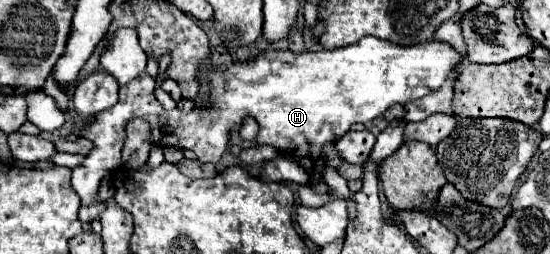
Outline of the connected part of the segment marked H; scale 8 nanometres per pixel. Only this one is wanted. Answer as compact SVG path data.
M365 36L359 42L335 50L317 50L317 52L291 52L291 50L263 50L259 56L247 60L247 62L233 62L229 66L215 66L213 72L207 78L209 84L209 100L215 102L211 108L217 108L217 116L213 118L199 118L199 116L185 116L181 110L171 110L167 112L157 98L153 96L155 90L155 78L143 72L139 78L133 82L121 86L121 96L119 102L109 108L101 110L99 114L89 120L79 136L87 138L93 142L91 154L85 158L81 164L81 170L73 170L73 190L81 196L81 204L97 204L97 190L101 184L101 176L107 176L115 172L117 160L121 160L121 150L125 144L125 126L133 118L143 118L149 124L151 130L151 144L163 146L163 148L179 148L179 150L191 150L197 154L199 162L213 162L217 164L221 154L227 148L229 134L233 130L239 130L243 120L247 116L255 118L259 124L259 134L255 138L255 144L269 144L277 152L287 152L293 154L297 152L297 164L305 168L311 180L321 182L323 180L323 168L325 168L325 156L323 156L323 146L327 142L337 142L355 122L369 122L393 106L393 104L403 104L403 102L413 102L417 98L423 98L431 90L437 90L445 80L451 70L461 64L463 60L459 54L455 54L449 46L443 46L443 42L427 42L427 44L415 44L415 46L395 46L391 42L383 42L375 36Z

